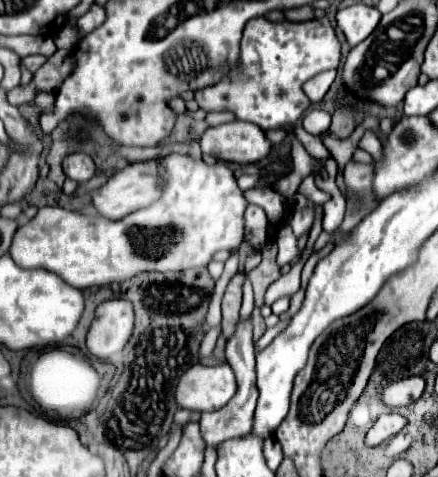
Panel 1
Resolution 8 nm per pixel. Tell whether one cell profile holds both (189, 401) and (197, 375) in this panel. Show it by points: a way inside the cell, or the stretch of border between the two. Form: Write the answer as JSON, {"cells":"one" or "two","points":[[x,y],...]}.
{"cells":"one","points":[[201,390]]}

